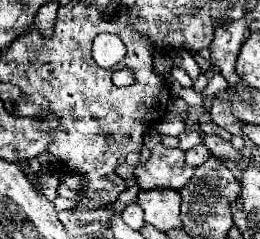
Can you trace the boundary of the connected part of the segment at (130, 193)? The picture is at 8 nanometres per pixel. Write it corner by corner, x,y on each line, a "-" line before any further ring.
130,186
130,188
126,188
126,190
120,194
120,198
114,202
116,214
122,214
122,210
124,210
130,202
134,202
134,200
136,200
138,192
140,192
140,188
138,188
138,186

